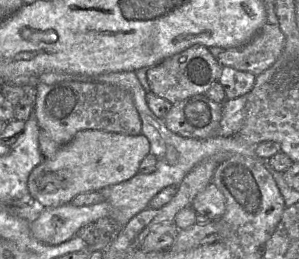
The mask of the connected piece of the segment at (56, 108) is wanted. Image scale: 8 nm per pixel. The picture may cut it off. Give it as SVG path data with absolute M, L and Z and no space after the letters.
M94 79L82 81L63 81L51 85L37 83L37 96L35 103L35 117L40 130L48 135L59 145L70 142L82 130L93 129L123 135L139 135L141 133L141 119L135 108L132 96L126 90Z

